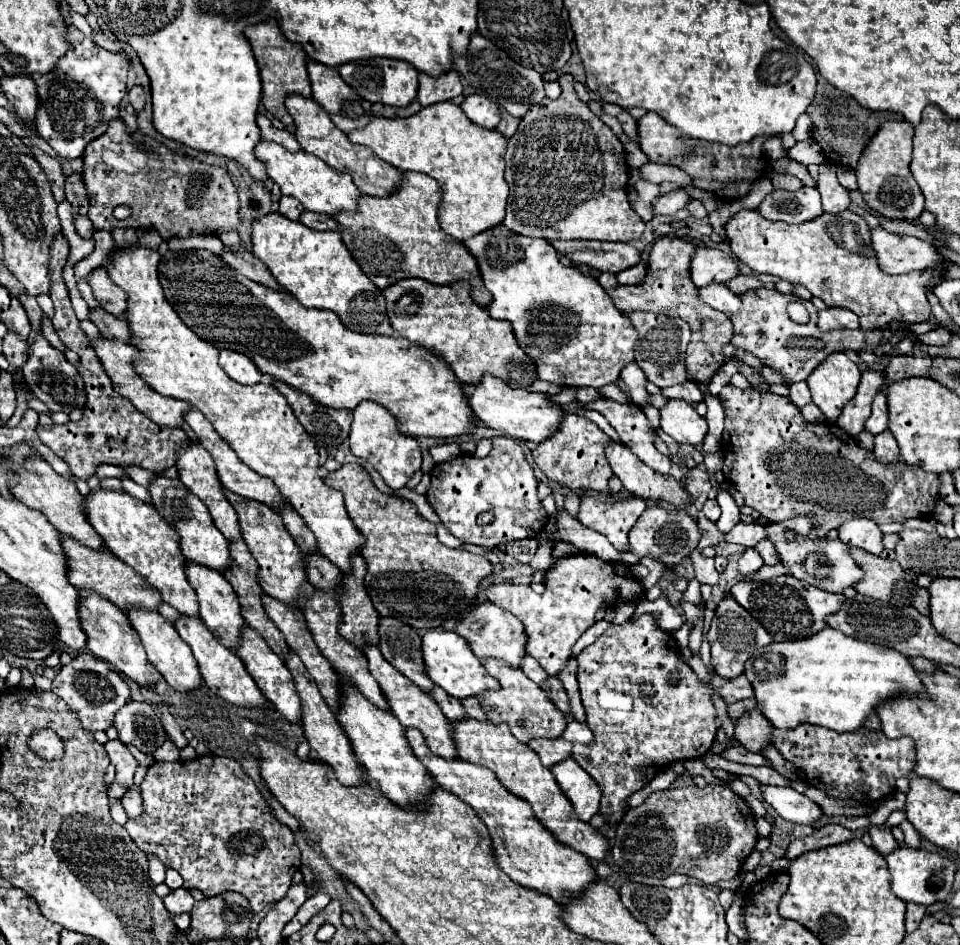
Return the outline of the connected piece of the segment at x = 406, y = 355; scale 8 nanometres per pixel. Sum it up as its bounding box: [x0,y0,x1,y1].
[158,249,476,439]

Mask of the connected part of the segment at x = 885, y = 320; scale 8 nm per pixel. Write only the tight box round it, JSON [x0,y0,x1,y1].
[726,209,944,329]

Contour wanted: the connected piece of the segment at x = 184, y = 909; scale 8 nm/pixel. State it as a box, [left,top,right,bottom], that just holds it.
[162,887,194,915]

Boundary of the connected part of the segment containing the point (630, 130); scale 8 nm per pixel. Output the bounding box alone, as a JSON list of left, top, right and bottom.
[618,111,640,141]

